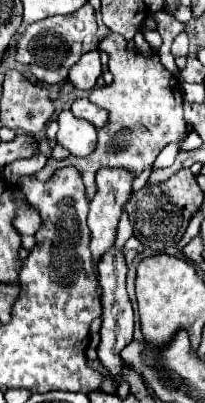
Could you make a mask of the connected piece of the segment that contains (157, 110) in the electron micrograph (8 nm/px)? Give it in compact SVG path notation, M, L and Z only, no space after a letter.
M110 33L98 43L98 49L108 51L110 61L110 73L114 75L114 83L106 87L98 87L90 91L90 99L108 111L108 123L100 129L98 145L88 157L66 157L62 161L48 159L42 171L36 173L38 179L48 181L54 173L54 169L62 169L66 165L72 165L80 169L84 185L86 185L86 195L88 199L94 197L94 175L100 167L128 167L134 169L136 173L144 171L150 167L158 153L168 145L176 143L182 137L188 135L186 123L184 123L184 113L182 113L182 89L170 71L160 63L158 51L152 49L150 55L144 55L136 47L128 47L128 41L118 35Z

